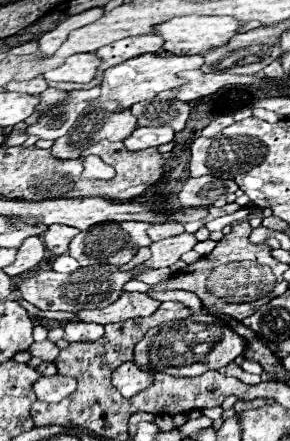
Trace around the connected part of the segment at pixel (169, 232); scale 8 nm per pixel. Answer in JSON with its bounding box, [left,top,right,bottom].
[148,223,184,241]

